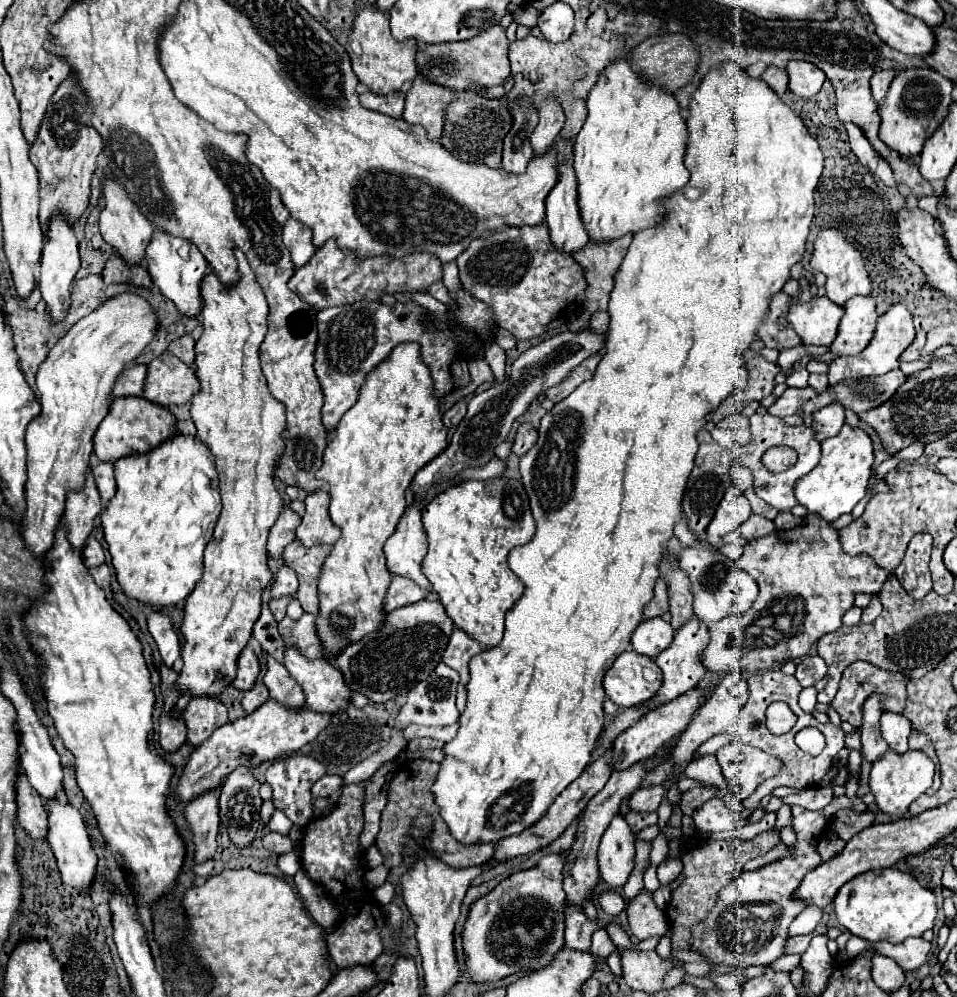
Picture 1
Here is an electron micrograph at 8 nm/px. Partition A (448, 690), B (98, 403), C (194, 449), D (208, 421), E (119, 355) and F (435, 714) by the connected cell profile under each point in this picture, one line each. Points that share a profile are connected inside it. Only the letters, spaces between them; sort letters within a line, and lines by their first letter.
A F
B E
C
D

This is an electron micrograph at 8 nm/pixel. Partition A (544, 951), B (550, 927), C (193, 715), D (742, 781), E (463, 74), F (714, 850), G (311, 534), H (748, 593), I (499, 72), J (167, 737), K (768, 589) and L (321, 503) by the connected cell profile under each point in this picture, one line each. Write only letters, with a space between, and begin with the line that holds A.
A B
C
D
E I
F
G L
H
J
K

